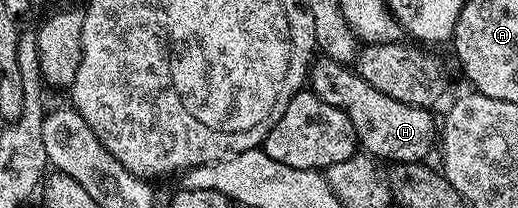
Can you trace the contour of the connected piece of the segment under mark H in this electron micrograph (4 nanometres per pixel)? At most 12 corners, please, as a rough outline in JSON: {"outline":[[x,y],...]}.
{"outline":[[322,56],[309,88],[388,163],[423,162],[437,142],[432,111],[369,88]]}

